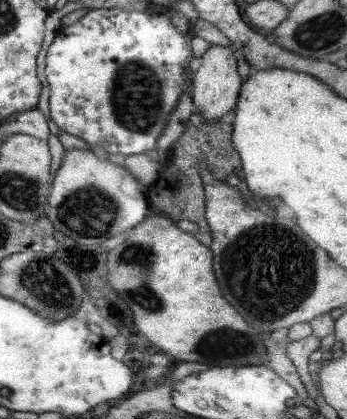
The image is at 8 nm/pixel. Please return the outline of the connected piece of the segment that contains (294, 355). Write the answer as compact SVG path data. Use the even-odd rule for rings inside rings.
M310 335L301 341L289 341L285 347L285 355L289 358L289 361L295 367L299 379L306 388L308 393L309 403L316 396L315 386L312 385L307 370L311 362L309 361L309 355L313 351L317 351L319 348L319 339Z

